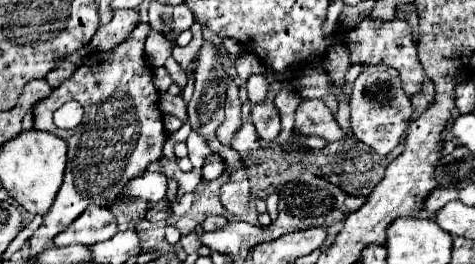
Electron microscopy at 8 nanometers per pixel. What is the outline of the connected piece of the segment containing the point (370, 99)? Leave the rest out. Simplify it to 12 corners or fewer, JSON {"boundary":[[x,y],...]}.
{"boundary":[[364,67],[354,81],[354,137],[388,155],[412,115],[398,71]]}

